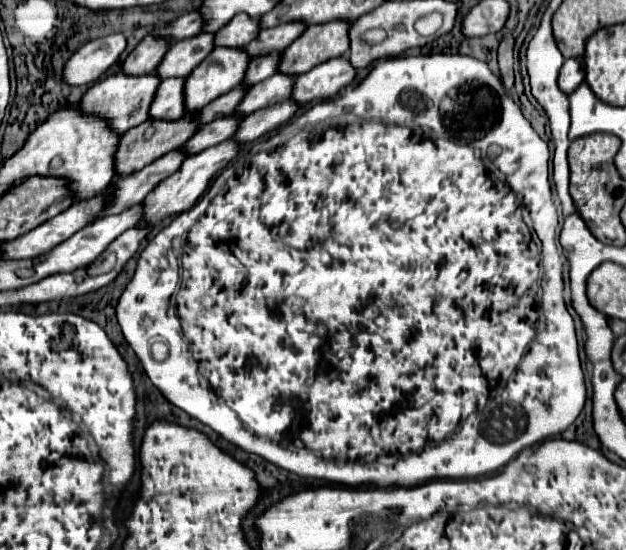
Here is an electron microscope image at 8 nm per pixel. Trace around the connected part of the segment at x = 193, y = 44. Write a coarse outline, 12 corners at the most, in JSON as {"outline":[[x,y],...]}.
{"outline":[[200,33],[172,45],[156,67],[160,79],[188,77],[214,49]]}

